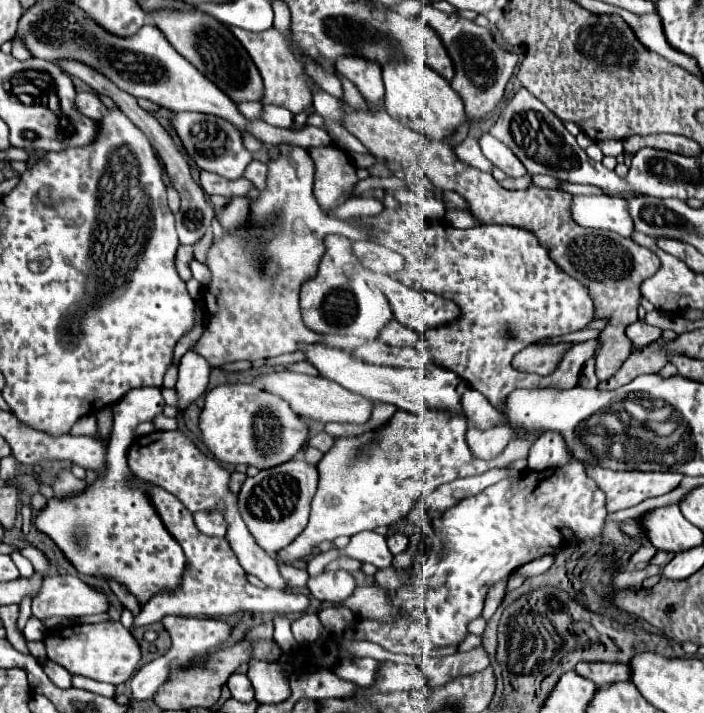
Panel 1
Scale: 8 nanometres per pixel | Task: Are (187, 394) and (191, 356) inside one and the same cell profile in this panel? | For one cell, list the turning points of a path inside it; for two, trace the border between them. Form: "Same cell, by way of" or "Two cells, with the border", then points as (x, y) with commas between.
Same cell, by way of (187, 386)

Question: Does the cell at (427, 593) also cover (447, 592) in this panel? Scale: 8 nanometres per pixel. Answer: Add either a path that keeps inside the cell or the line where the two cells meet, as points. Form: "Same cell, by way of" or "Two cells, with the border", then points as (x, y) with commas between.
Same cell, by way of (437, 598)

